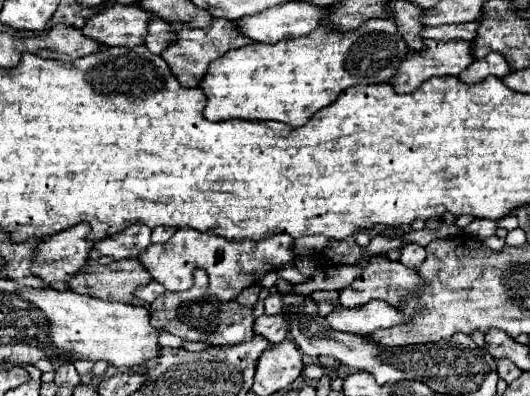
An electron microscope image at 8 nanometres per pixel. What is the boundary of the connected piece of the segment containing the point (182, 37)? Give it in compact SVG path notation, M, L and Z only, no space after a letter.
M213 20L211 26L207 28L187 28L185 24L171 24L173 32L175 32L175 42L171 42L165 52L161 52L161 58L169 64L171 74L185 86L185 88L195 88L201 78L205 76L209 64L223 56L229 50L235 50L239 46L249 44L251 40L245 40L245 36L241 36L235 28L235 22L229 20Z

